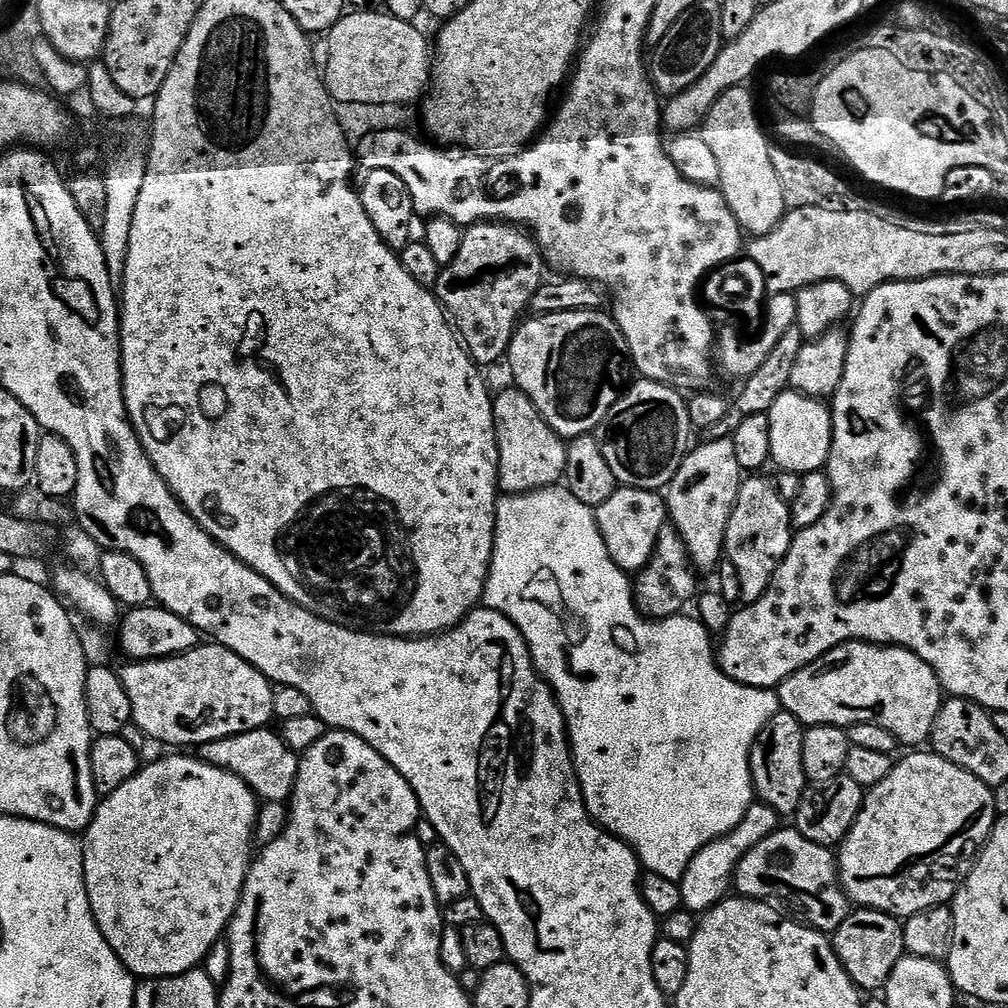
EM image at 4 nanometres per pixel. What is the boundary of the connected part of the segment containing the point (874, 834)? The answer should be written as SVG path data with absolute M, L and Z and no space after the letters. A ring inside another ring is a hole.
M912 750L905 760L897 759L892 765L890 774L878 782L878 786L867 789L864 797L864 805L854 822L854 826L846 834L843 844L838 848L838 875L844 893L848 895L849 901L861 909L872 909L874 911L885 912L885 914L897 918L907 918L918 914L922 910L930 910L947 905L956 896L956 891L960 889L966 877L972 872L973 861L975 861L979 851L988 840L988 835L996 825L998 813L996 810L996 793L989 788L986 782L982 782L974 774L962 770L962 766L954 766L946 758L936 755L931 750Z

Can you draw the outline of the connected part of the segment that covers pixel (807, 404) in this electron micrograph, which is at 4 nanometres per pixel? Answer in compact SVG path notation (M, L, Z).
M791 390L782 393L766 414L770 422L771 463L784 472L819 472L828 463L832 445L832 409L823 400Z

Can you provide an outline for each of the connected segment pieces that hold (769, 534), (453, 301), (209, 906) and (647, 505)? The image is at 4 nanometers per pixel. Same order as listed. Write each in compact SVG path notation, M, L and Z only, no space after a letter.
M752 474L741 483L724 539L724 556L734 562L734 570L738 570L740 600L745 605L762 598L778 566L786 558L794 535L789 501L783 500L779 490L762 477L760 474Z
M481 222L473 224L463 229L464 237L462 238L462 246L458 246L458 254L454 254L454 262L443 265L440 269L440 277L434 289L436 299L444 305L445 313L450 317L451 323L454 325L463 345L468 349L468 355L476 361L477 365L485 366L484 364L496 364L505 359L508 355L508 348L512 345L512 335L515 334L518 325L521 323L522 317L529 311L532 299L540 285L545 283L546 261L540 255L540 247L536 245L535 239L525 229L507 222Z
M172 755L176 756L168 756L165 760L156 758L145 763L139 772L135 772L126 782L122 782L122 786L118 786L118 790L103 797L97 803L92 821L88 823L82 836L84 881L86 882L86 894L90 898L90 910L98 922L106 942L110 942L114 954L127 966L128 971L137 978L151 978L153 980L163 976L186 974L192 968L199 968L203 965L206 954L228 931L228 924L232 920L232 915L236 913L240 894L244 889L244 879L248 873L248 867L254 859L258 797L253 792L252 787L246 782L242 782L242 778L238 778L232 772L227 772L225 768L208 764L195 755Z
M617 487L606 502L594 509L596 525L602 534L602 542L606 542L606 550L610 558L624 572L635 574L646 566L652 557L658 534L668 520L668 506L665 497L651 488Z

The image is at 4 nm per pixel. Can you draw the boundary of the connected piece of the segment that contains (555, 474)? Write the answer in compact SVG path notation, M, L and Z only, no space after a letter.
M509 386L505 392L495 393L492 413L498 442L499 491L517 496L559 485L564 479L568 446L544 420L544 415L536 409L534 402L519 388Z

